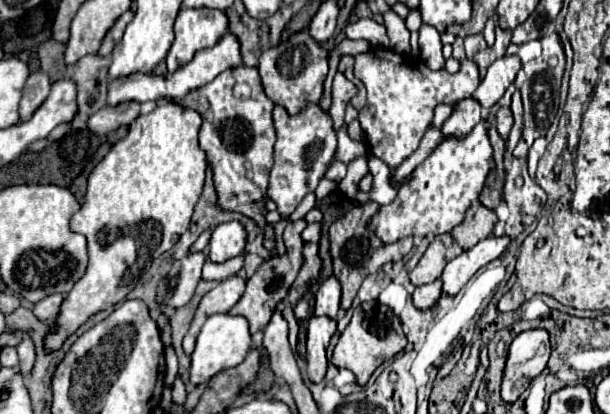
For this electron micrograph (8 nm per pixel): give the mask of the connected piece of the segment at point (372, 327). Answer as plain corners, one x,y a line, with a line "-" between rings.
371,301
355,309
351,323
341,333
339,343
333,351
333,365
353,371
357,377
357,383
365,385
373,375
373,371
381,363
393,359
399,351
403,351
405,345
407,345
407,337
401,331
401,321
393,315
393,311
387,305
381,305
379,301

